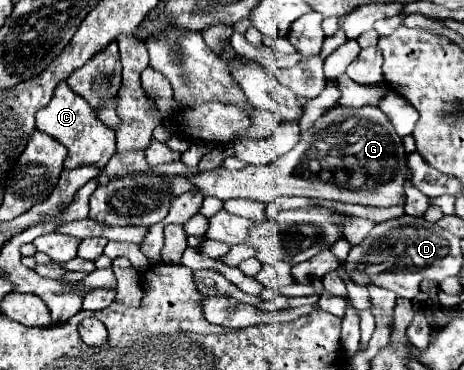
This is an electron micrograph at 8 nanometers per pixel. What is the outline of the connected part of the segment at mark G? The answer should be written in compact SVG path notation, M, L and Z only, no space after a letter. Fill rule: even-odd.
M370 105L360 109L328 109L314 123L314 127L302 135L300 143L292 151L268 165L248 165L238 171L216 167L212 171L176 177L190 181L192 189L200 191L204 197L218 197L220 201L252 199L270 203L280 197L280 193L288 193L338 201L346 199L348 203L358 203L360 199L368 199L368 203L386 203L372 207L392 207L406 203L406 151L402 147L402 139L396 135L386 115L378 107ZM326 171L332 173L332 179L320 177Z

